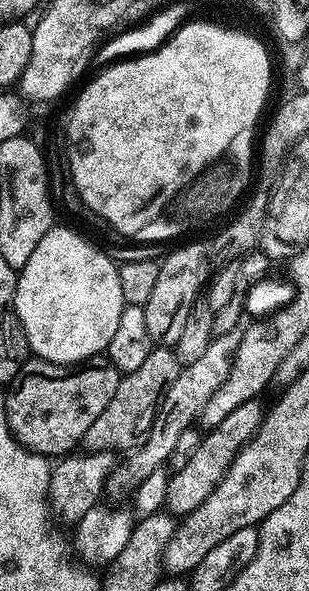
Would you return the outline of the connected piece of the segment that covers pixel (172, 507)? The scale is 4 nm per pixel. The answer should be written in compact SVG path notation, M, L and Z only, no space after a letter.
M250 399L245 401L245 405L237 405L237 409L233 409L233 413L225 417L225 421L221 421L221 425L210 428L200 438L197 453L193 453L193 457L189 457L181 469L170 472L165 507L172 516L188 515L193 509L197 509L197 505L201 505L201 501L205 501L205 497L209 497L209 493L213 493L213 489L217 489L225 473L229 473L229 467L233 465L239 451L247 446L263 424L265 407L263 409L261 404L259 399Z

